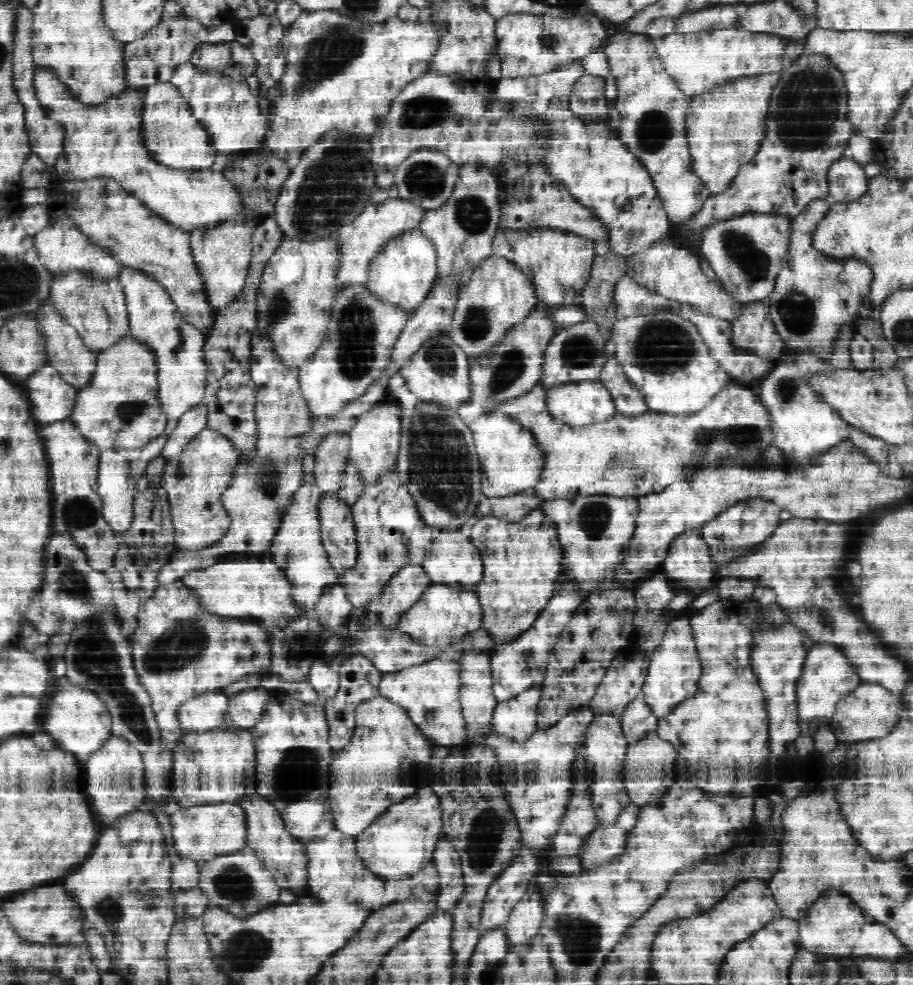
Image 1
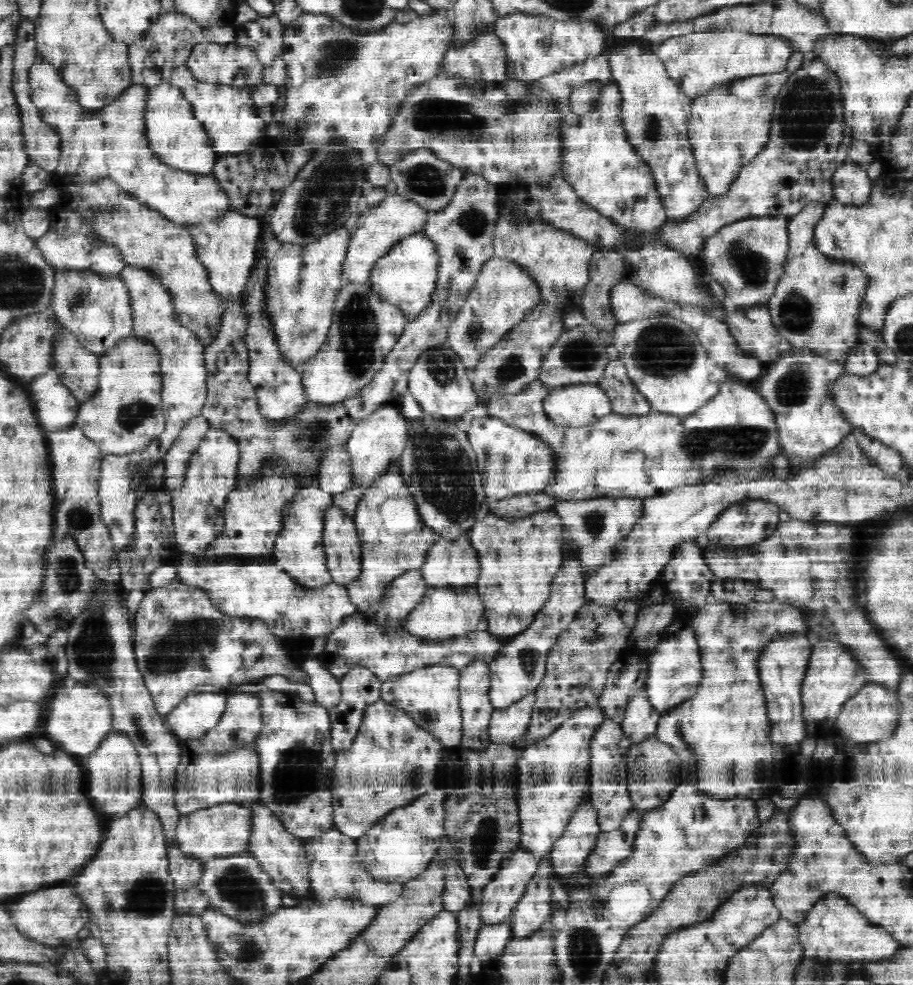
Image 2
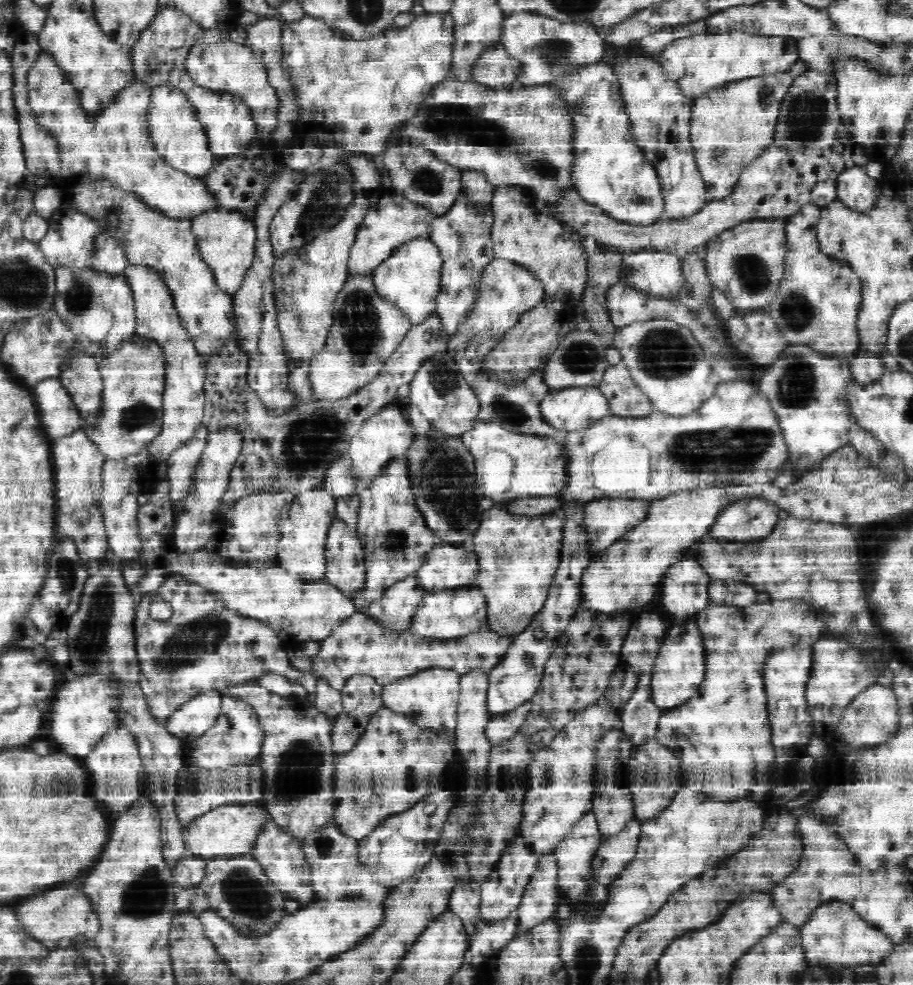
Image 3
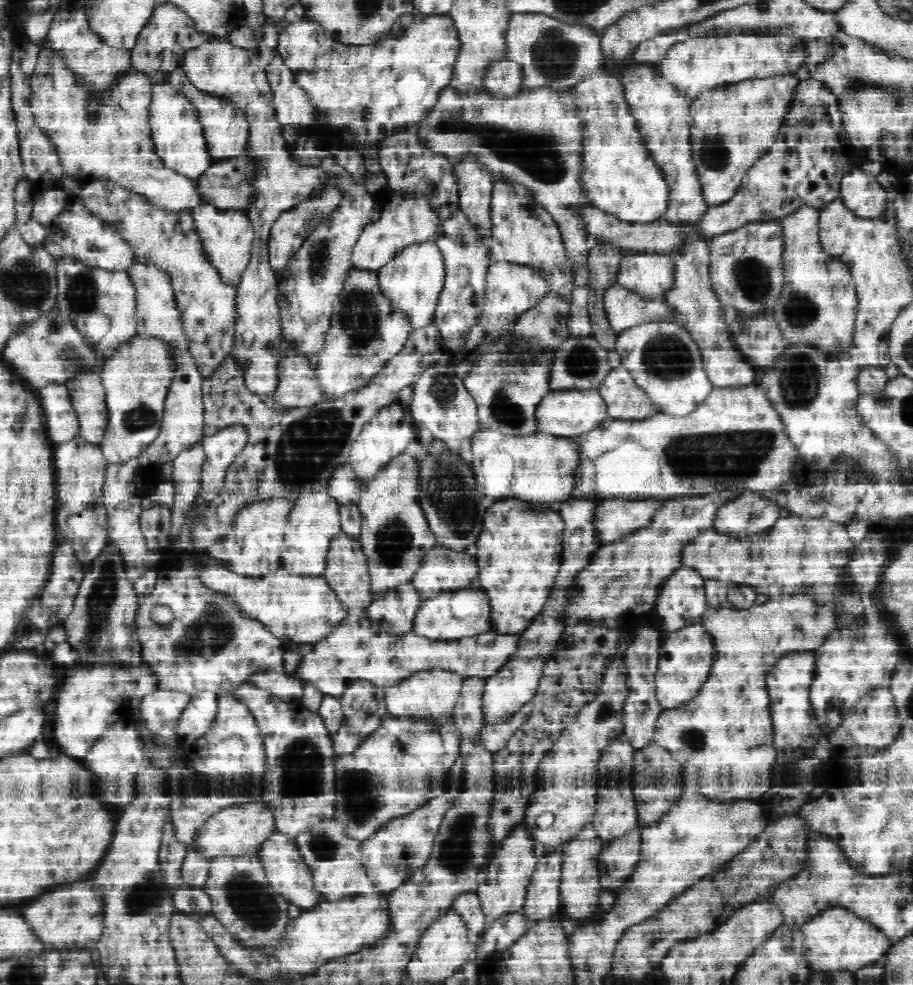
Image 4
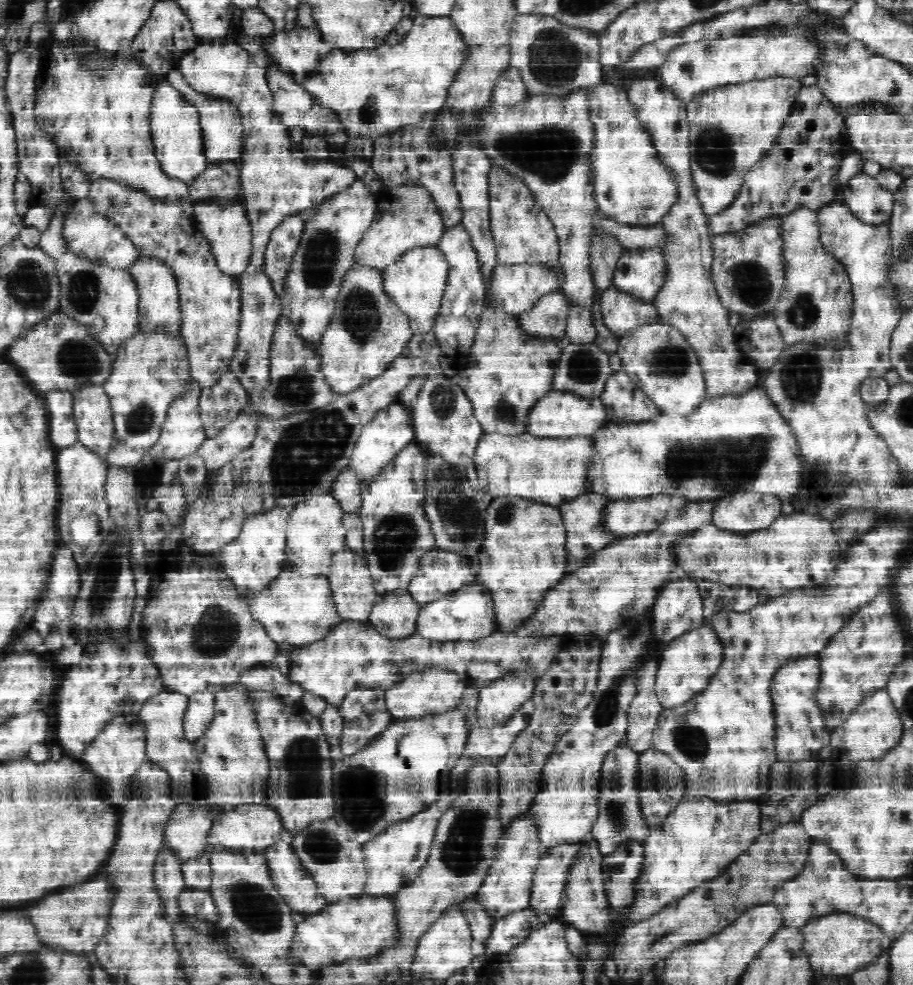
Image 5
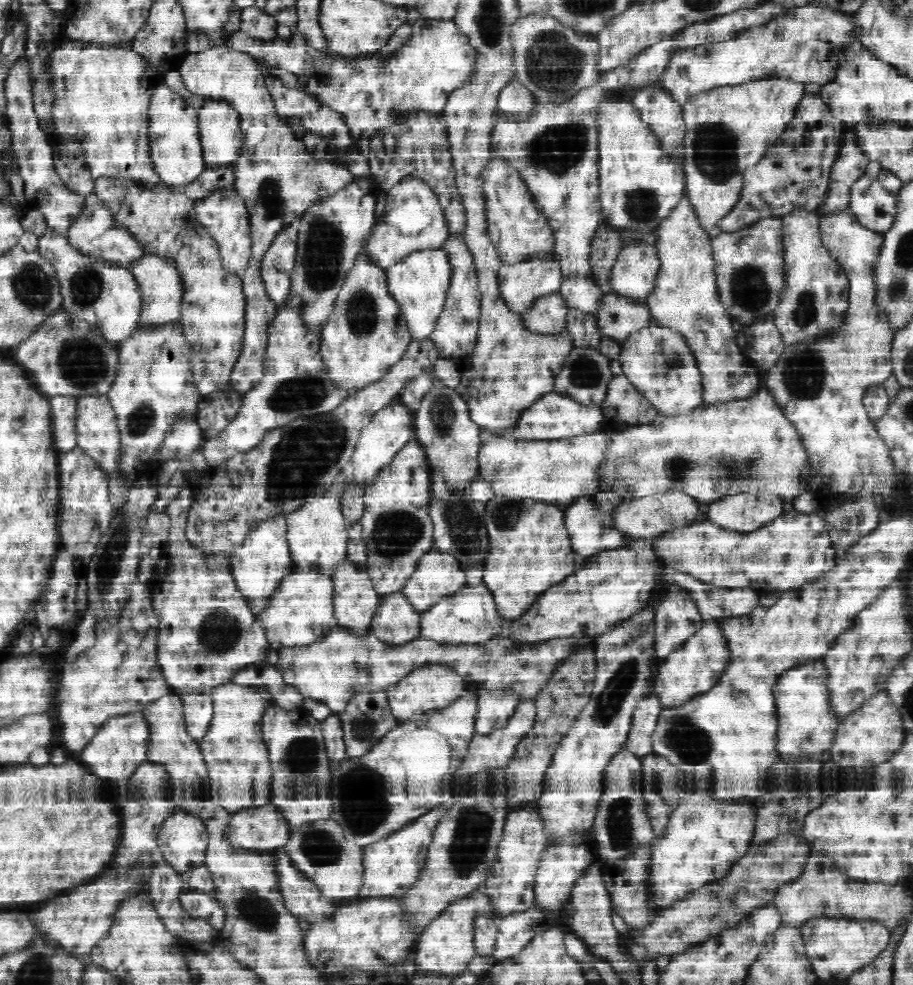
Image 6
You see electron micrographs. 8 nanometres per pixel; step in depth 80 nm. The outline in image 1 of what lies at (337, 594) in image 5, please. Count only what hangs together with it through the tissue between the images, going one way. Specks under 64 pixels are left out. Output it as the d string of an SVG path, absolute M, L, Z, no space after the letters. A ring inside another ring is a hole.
M323 492L317 500L317 513L321 528L321 541L332 567L338 571L339 578L357 561L357 542L351 506L344 499L340 499L337 492Z

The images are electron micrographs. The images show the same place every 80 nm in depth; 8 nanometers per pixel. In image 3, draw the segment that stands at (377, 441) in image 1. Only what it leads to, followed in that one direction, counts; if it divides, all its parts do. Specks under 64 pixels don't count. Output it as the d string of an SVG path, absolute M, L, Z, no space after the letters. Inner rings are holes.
M398 406L382 407L372 418L368 418L358 429L358 432L349 440L347 456L352 461L352 472L355 477L364 480L374 480L382 474L388 463L403 458L413 441L412 430L408 428L406 412Z

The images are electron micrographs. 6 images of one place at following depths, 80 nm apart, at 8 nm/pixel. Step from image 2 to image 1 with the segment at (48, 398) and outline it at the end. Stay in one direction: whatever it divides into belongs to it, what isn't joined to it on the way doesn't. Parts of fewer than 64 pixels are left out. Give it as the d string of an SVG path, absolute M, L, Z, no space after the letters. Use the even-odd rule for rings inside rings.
M46 361L26 380L26 396L38 422L69 420L77 390Z

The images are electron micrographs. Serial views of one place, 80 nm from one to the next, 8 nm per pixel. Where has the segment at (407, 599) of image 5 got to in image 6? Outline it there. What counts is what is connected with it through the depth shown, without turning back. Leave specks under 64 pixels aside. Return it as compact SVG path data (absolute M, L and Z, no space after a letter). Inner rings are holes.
M402 591L384 594L372 616L370 630L386 643L407 643L420 637L420 613Z

